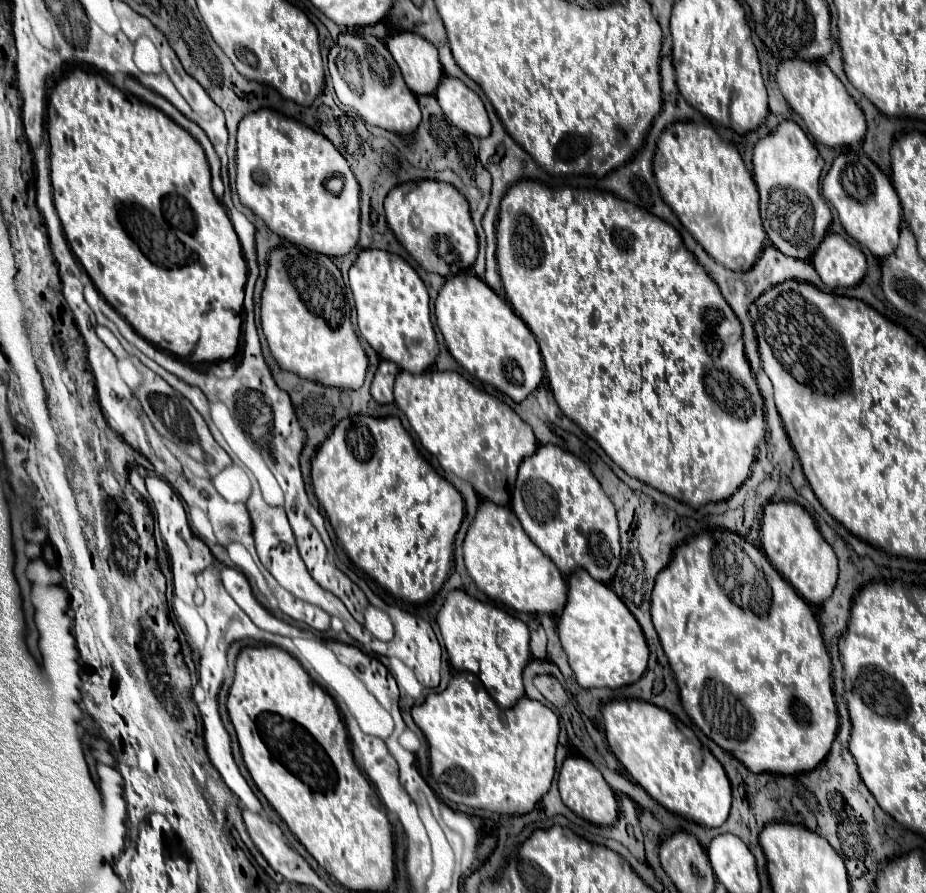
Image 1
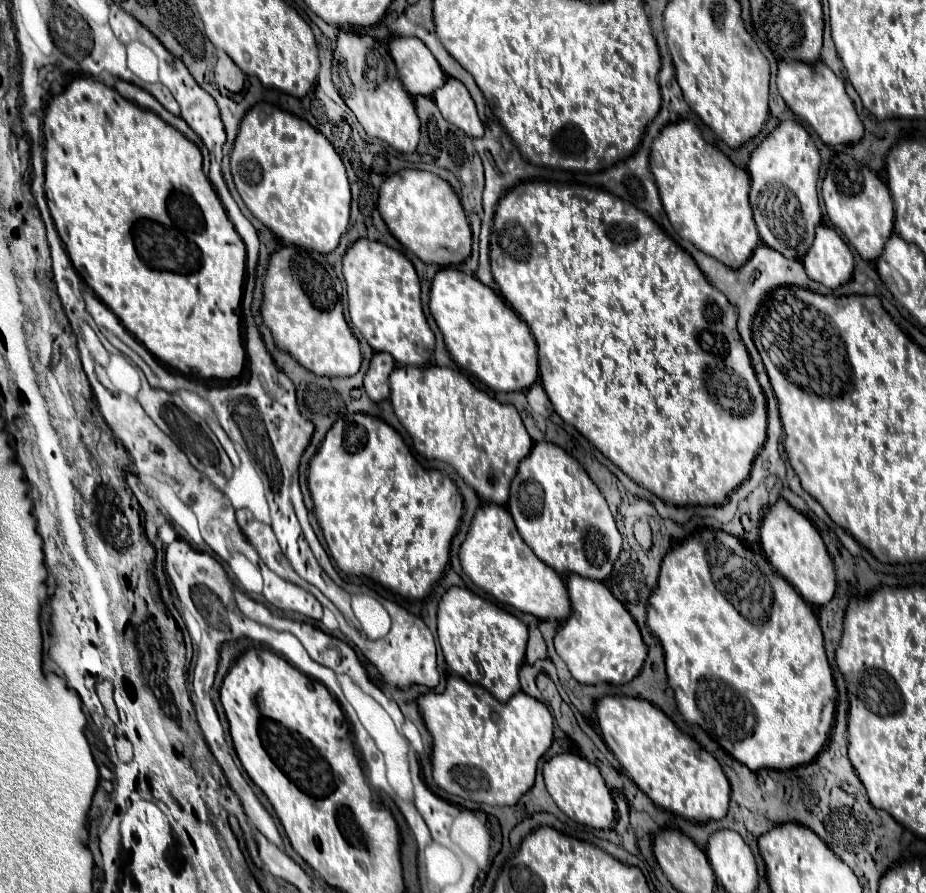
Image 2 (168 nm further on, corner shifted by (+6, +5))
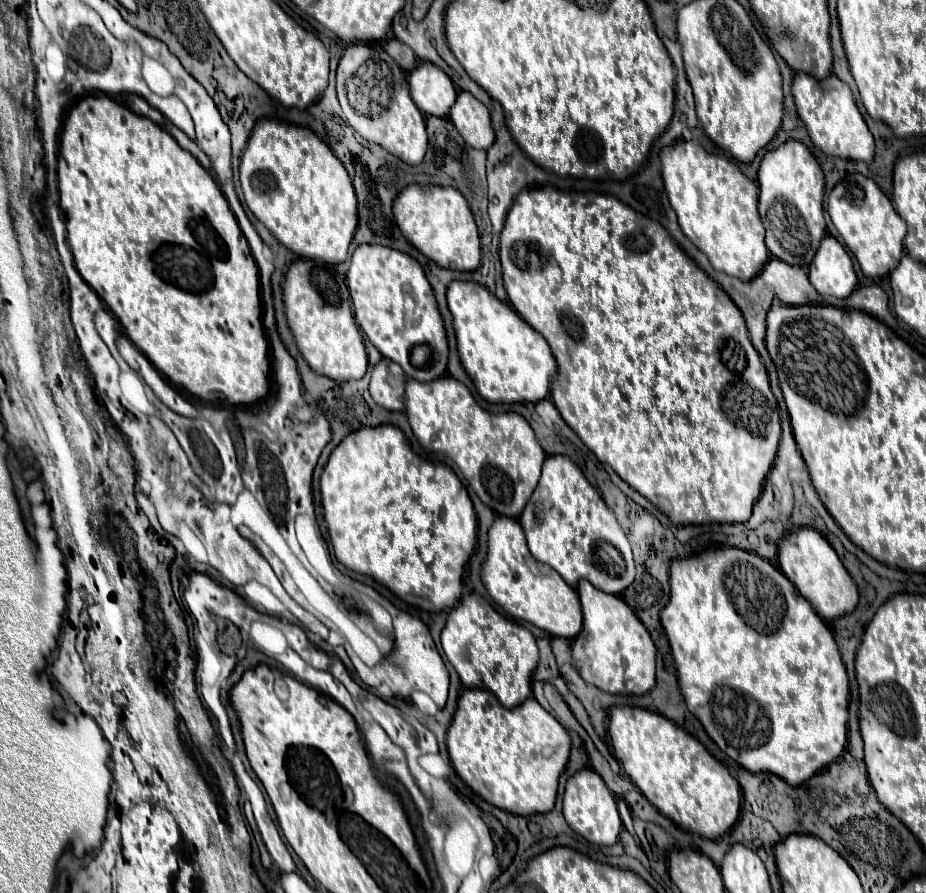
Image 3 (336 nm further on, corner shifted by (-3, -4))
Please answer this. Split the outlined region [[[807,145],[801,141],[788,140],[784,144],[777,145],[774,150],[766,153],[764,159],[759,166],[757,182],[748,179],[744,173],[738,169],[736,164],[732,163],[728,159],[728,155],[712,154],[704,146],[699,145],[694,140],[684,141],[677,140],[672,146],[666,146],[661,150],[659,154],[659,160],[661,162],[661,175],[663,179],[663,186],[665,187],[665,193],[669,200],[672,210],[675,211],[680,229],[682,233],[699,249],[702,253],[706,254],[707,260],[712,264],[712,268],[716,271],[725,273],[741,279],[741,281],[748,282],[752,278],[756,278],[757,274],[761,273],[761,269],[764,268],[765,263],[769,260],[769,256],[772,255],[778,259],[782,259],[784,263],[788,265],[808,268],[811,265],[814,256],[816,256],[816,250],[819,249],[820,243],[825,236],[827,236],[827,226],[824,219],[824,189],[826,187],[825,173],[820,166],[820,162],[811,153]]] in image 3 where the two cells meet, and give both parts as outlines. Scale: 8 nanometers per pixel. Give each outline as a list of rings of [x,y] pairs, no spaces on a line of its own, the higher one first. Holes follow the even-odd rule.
[[[677,140],[677,142],[674,142],[672,146],[666,146],[663,148],[659,156],[665,193],[667,194],[670,205],[672,206],[672,210],[675,211],[682,233],[695,245],[695,247],[697,247],[697,249],[706,254],[707,260],[712,264],[712,268],[716,269],[716,271],[741,279],[741,281],[744,282],[748,282],[752,280],[752,278],[756,278],[757,274],[761,273],[761,269],[764,268],[764,265],[769,260],[770,256],[769,250],[766,248],[765,244],[765,227],[764,224],[762,224],[762,220],[758,212],[759,187],[757,182],[748,179],[748,177],[738,169],[739,167],[728,159],[728,155],[712,154],[707,151],[704,146],[699,145],[694,140]]]
[[[788,140],[766,153],[757,173],[757,185],[759,187],[758,212],[765,227],[765,244],[769,254],[782,259],[788,265],[808,268],[816,256],[816,250],[819,249],[821,241],[827,236],[827,226],[823,204],[826,187],[825,173],[820,162],[806,146],[801,141]]]

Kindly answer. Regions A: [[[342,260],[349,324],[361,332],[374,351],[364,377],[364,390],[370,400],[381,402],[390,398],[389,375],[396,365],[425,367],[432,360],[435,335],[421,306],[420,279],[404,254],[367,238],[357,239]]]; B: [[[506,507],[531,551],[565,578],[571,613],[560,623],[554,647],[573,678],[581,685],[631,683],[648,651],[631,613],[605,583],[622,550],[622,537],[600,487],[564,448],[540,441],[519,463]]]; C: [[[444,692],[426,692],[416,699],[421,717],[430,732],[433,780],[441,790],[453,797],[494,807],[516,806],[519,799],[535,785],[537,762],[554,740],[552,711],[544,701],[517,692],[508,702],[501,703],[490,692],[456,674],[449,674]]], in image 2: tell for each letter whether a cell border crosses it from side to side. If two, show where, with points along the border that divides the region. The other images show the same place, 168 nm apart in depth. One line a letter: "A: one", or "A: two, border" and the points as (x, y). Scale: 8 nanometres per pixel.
A: two, border (374, 351), (386, 351), (396, 364)
B: two, border (563, 576), (568, 572), (574, 572), (584, 577), (604, 582)
C: one

